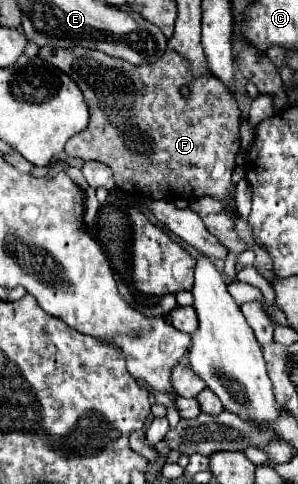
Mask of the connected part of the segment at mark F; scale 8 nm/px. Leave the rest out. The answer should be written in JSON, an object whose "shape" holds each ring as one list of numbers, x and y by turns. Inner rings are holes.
{"shape":[[82,46,74,48,40,48,40,56,50,62,52,66,60,68,72,80,82,88,84,100,90,108,90,124,84,132,70,138,66,144,66,154,76,156,82,160,98,160,112,168,116,186,130,194,140,194,156,200,194,200,202,196,212,196,220,200,226,208,226,212,234,220,236,234,246,242,248,250,256,254,256,268,262,276,268,276,272,272,272,258,270,254,256,244,254,234,250,230,250,224,246,218,240,216,236,210,236,200,230,200,230,194,236,192,236,186,232,184,232,172,236,166,236,156,240,150,240,138,238,138,238,124,240,124,240,110,232,94,224,88,224,84,214,76,196,76,188,74,188,60,174,50,166,50,164,56,156,64,144,64,144,66,132,66,126,60,112,58,100,50,90,50],[188,86,192,96,182,98,180,88]]}

